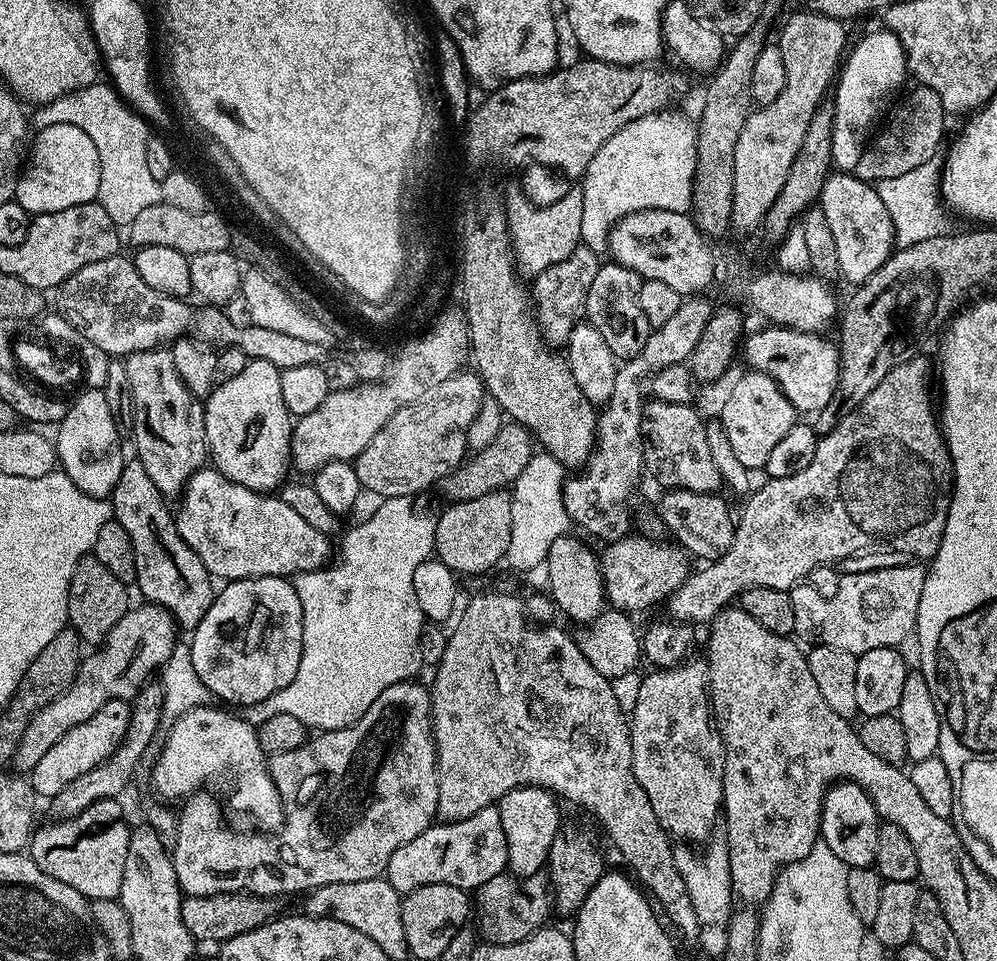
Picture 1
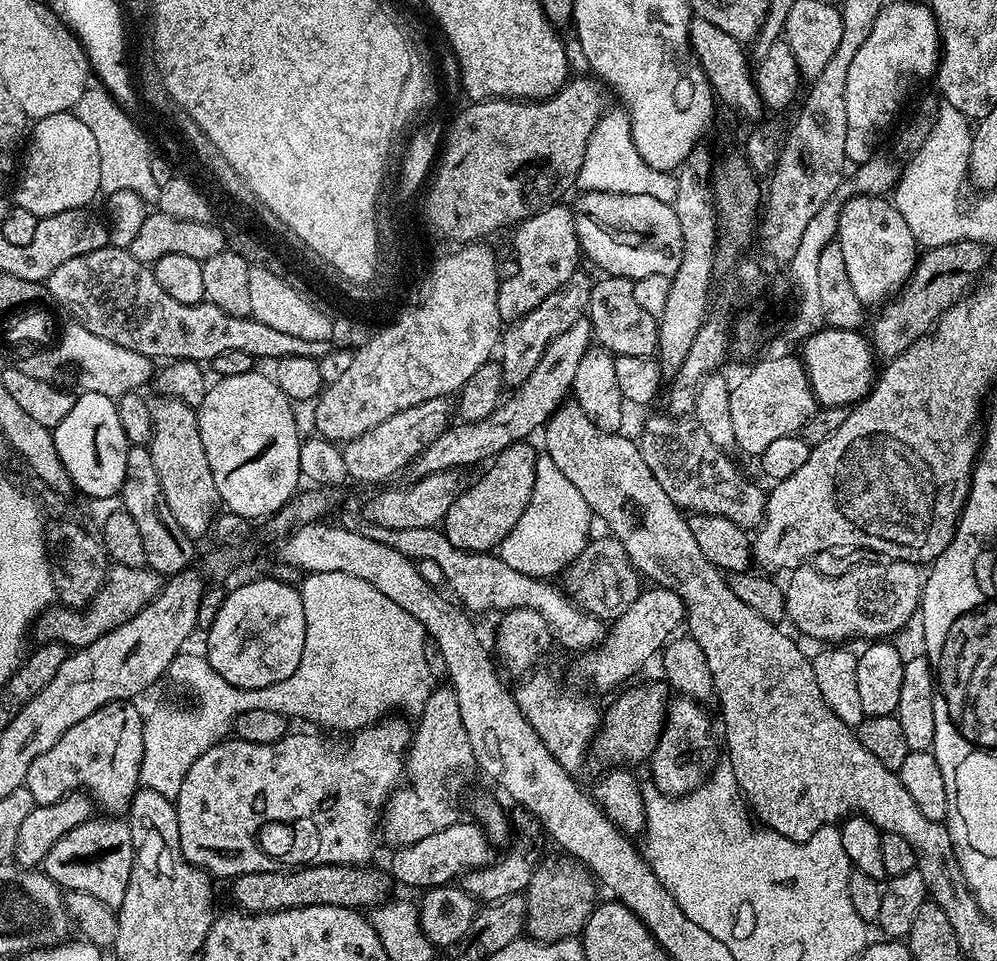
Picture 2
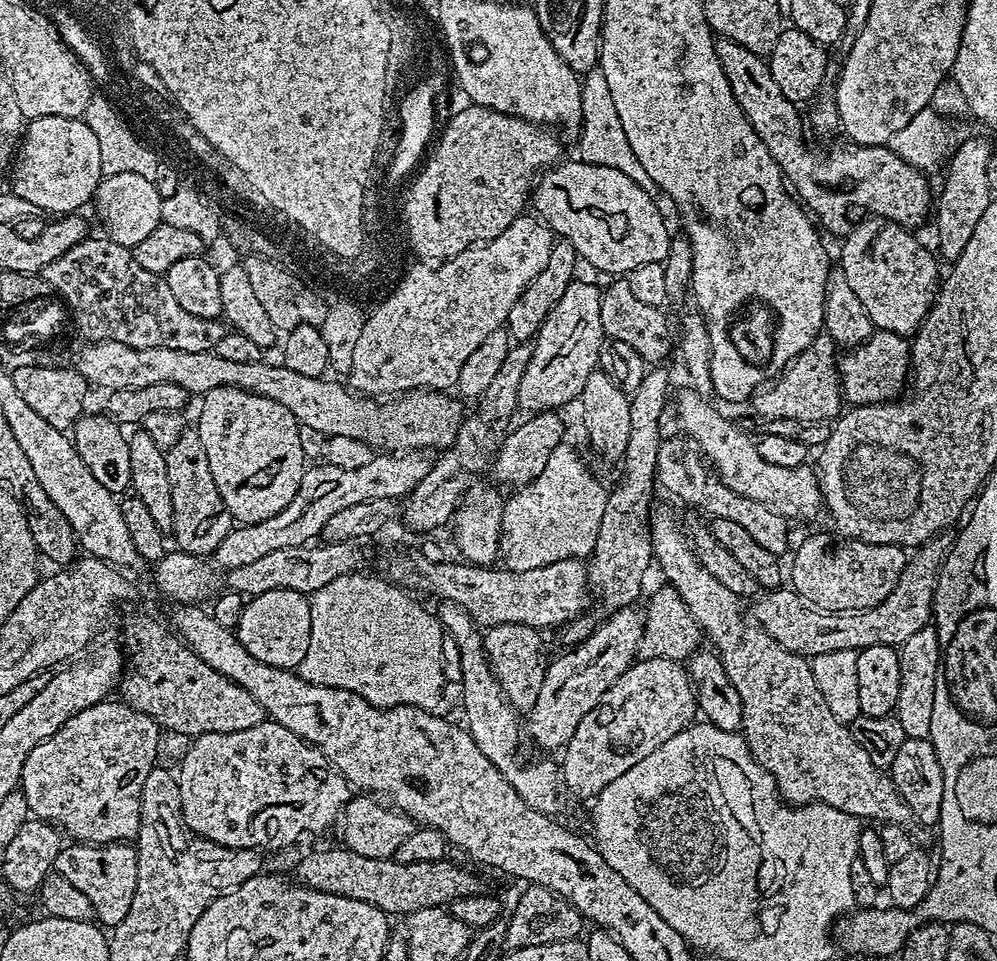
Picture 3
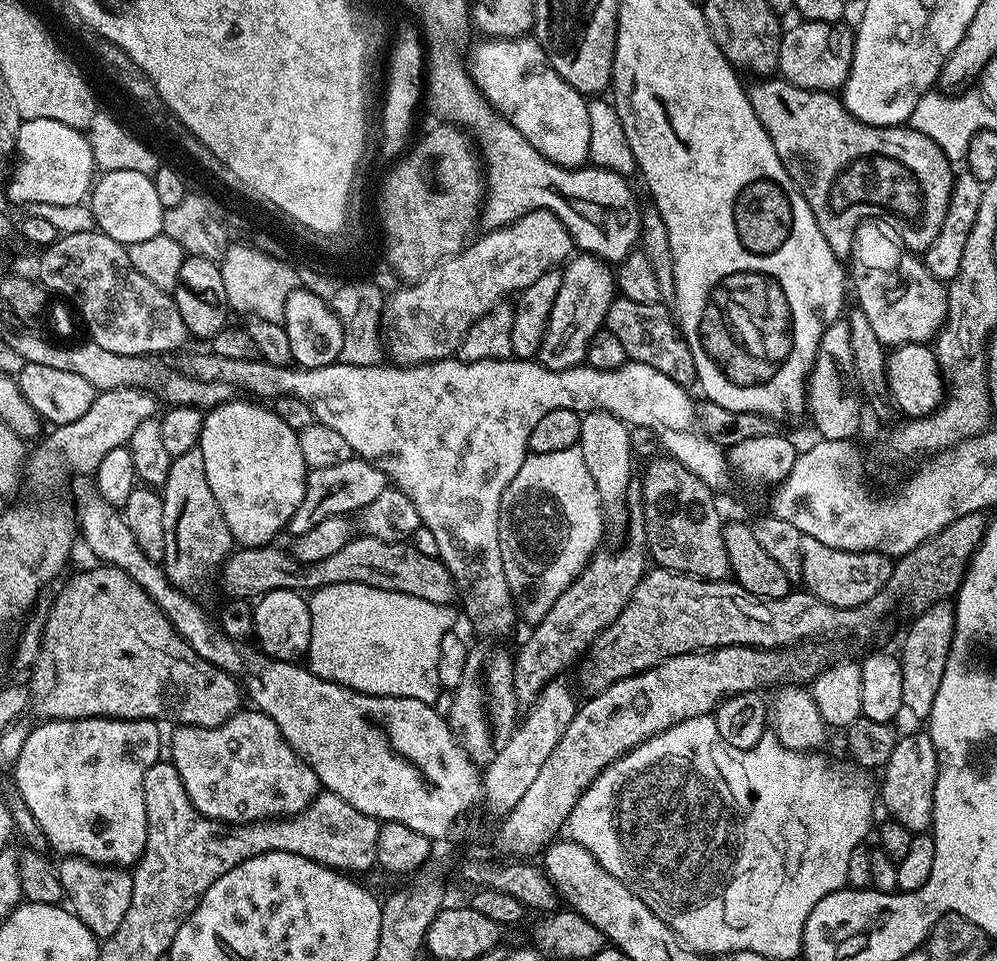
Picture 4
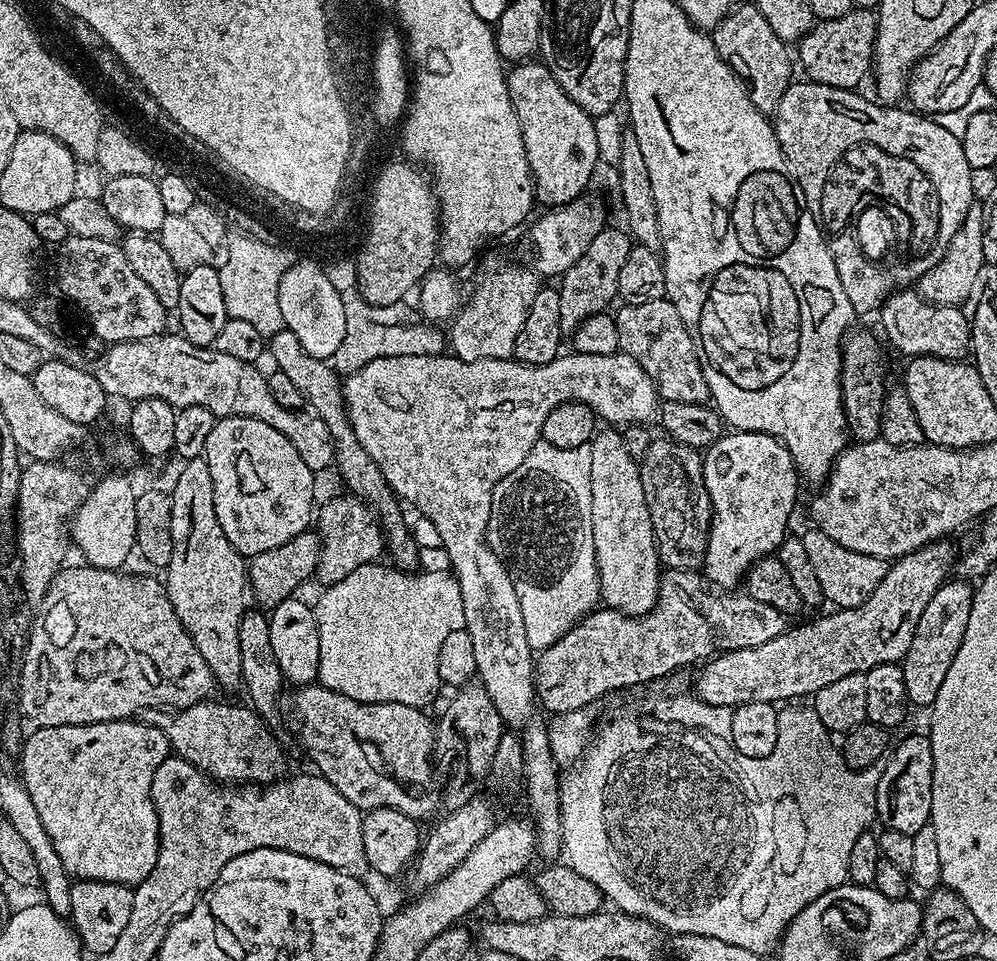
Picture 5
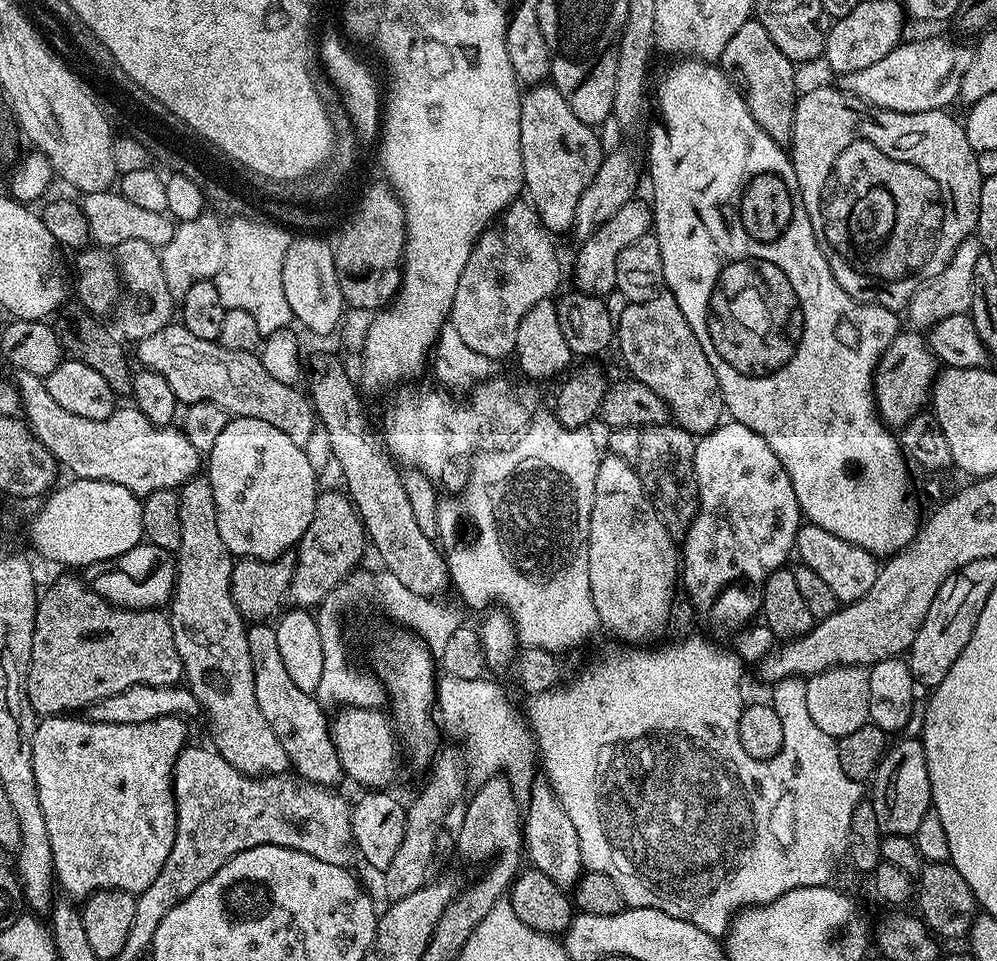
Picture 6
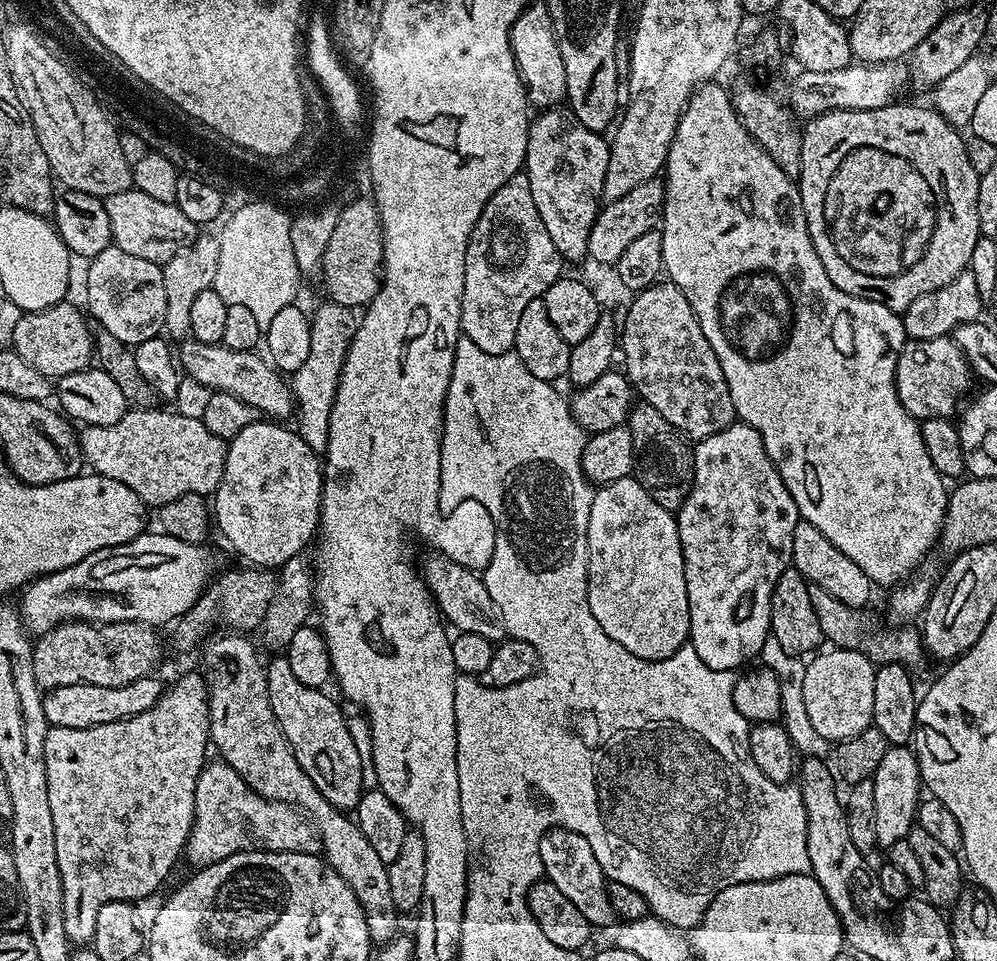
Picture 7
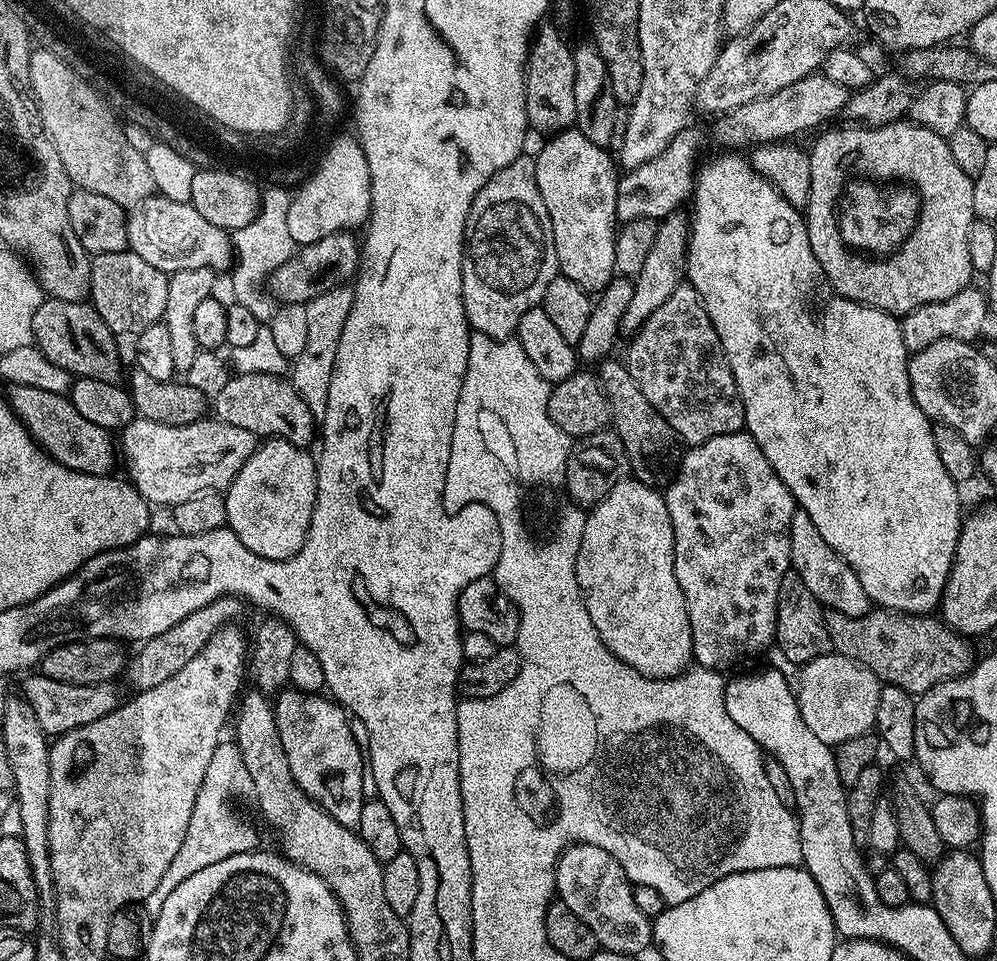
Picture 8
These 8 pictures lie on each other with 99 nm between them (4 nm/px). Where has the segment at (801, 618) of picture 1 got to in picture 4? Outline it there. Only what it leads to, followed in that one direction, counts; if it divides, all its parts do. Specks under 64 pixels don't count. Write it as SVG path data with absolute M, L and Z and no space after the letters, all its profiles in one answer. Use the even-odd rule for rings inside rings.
M802 536L803 587L822 598L822 602L830 602L830 606L857 608L874 598L874 594L878 594L886 586L892 566L893 561L881 552L834 550L830 546L822 546L818 538Z

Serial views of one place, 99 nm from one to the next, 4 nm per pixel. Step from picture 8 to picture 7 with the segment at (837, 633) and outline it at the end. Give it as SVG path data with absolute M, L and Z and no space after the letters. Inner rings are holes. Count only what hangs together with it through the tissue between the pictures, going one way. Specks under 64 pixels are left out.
M810 587L810 603L814 605L814 614L818 614L818 626L822 626L822 634L824 640L829 645L837 648L849 648L855 652L860 652L868 657L873 664L879 666L882 664L900 664L903 668L916 670L923 660L926 660L926 649L924 647L924 637L919 631L916 632L912 626L892 626L896 628L872 628L872 616L868 610L857 610L848 608L842 602L838 602L838 598L834 598L834 594L826 594L826 590L821 588Z

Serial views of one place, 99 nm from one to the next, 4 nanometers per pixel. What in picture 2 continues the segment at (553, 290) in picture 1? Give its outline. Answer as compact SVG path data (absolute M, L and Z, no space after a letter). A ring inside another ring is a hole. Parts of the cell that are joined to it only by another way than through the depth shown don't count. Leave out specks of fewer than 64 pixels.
M577 272L545 301L540 302L530 314L524 315L518 321L513 321L501 333L498 363L503 370L505 387L512 390L520 388L534 372L535 366L538 366L538 362L548 349L549 342L585 317L593 283L592 278L589 279L583 272Z

